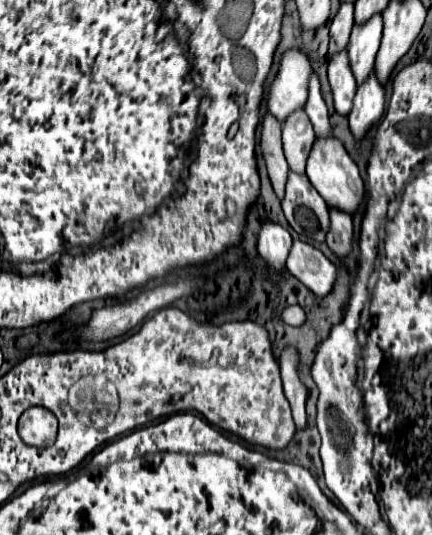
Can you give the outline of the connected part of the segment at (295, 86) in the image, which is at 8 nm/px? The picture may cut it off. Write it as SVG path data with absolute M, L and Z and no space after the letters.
M288 49L278 65L278 73L268 89L268 111L284 121L288 113L304 107L308 99L308 73L312 71L310 59L300 49Z

